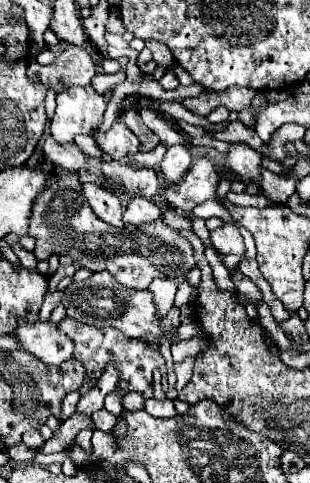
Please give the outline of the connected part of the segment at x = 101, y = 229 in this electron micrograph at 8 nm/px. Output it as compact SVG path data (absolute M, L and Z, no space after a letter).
M64 175L56 183L46 187L46 191L36 199L36 205L34 205L34 211L30 217L28 235L32 235L36 239L36 247L32 253L36 255L38 261L48 261L50 255L54 255L54 253L58 257L72 255L82 267L86 267L90 271L108 271L112 277L116 277L128 289L148 289L148 285L156 277L176 279L176 277L184 277L184 273L188 273L190 269L196 267L192 245L182 235L178 235L174 229L164 225L162 219L158 223L144 223L142 227L126 225L122 229L116 229L116 227L110 227L108 223L98 221L98 217L86 203L86 199L82 197L82 187L78 181L78 175Z

